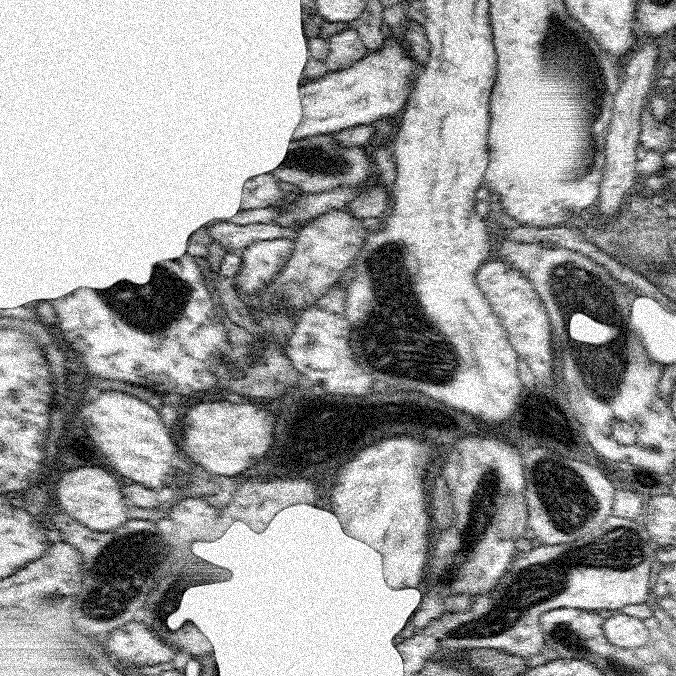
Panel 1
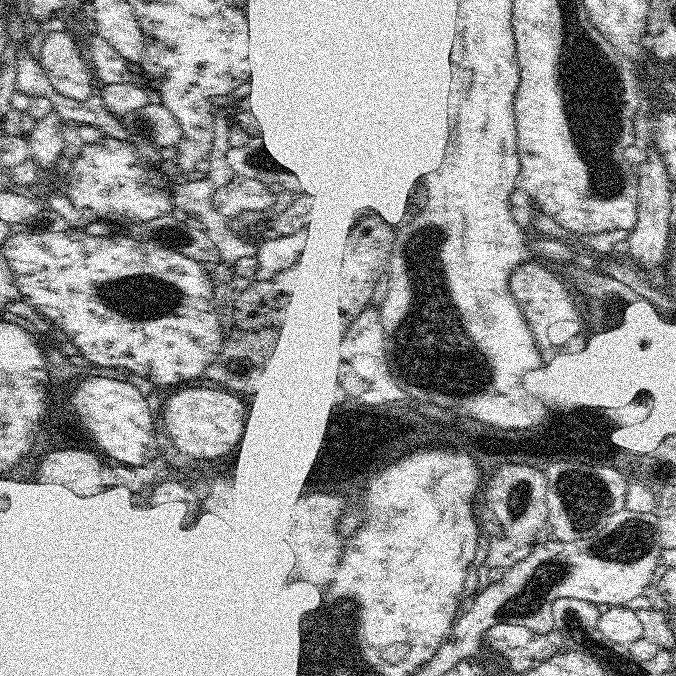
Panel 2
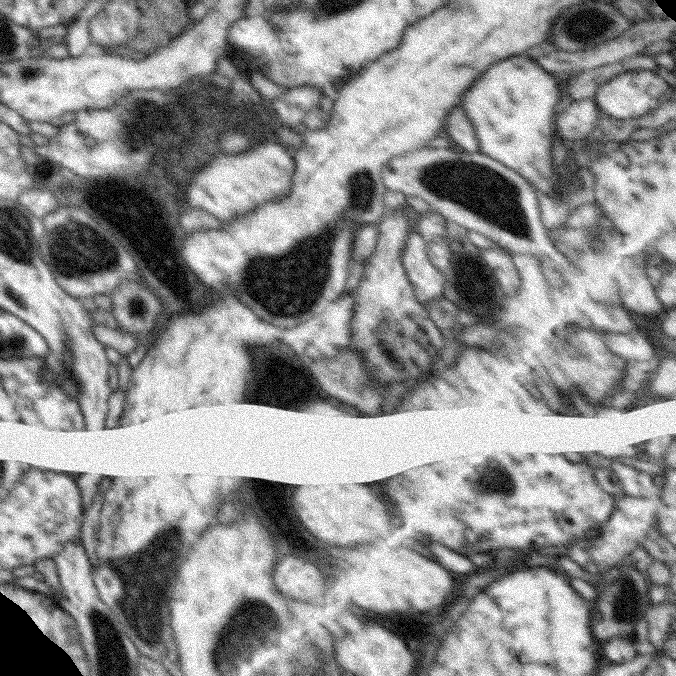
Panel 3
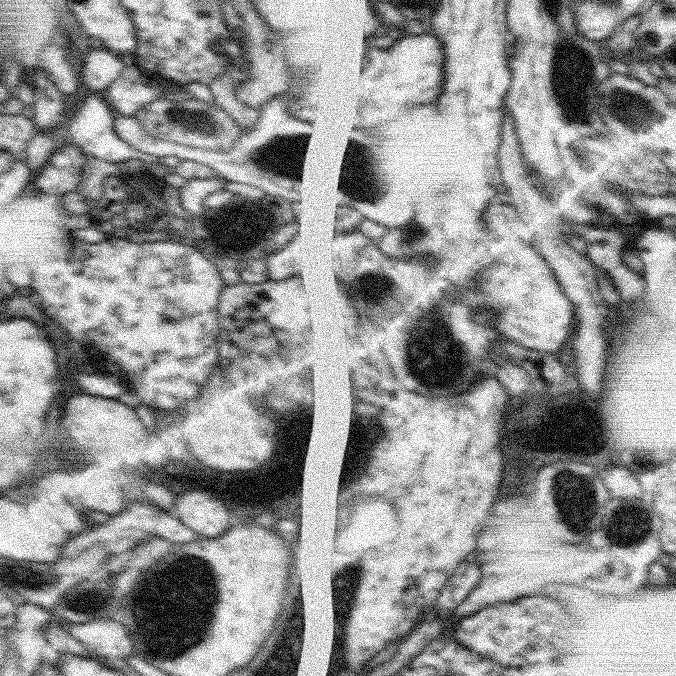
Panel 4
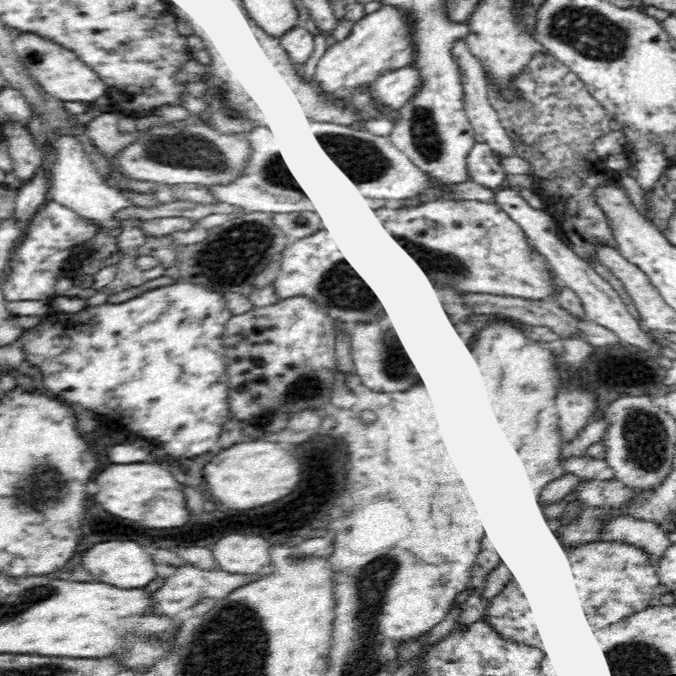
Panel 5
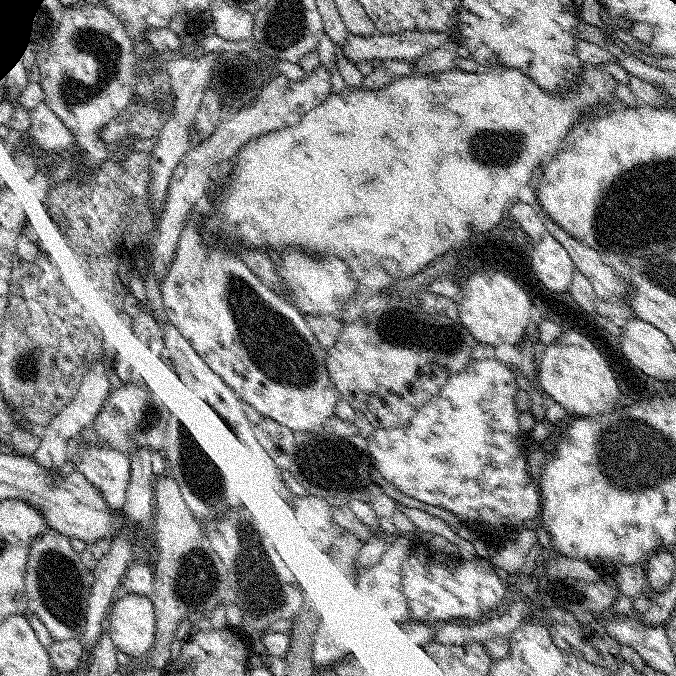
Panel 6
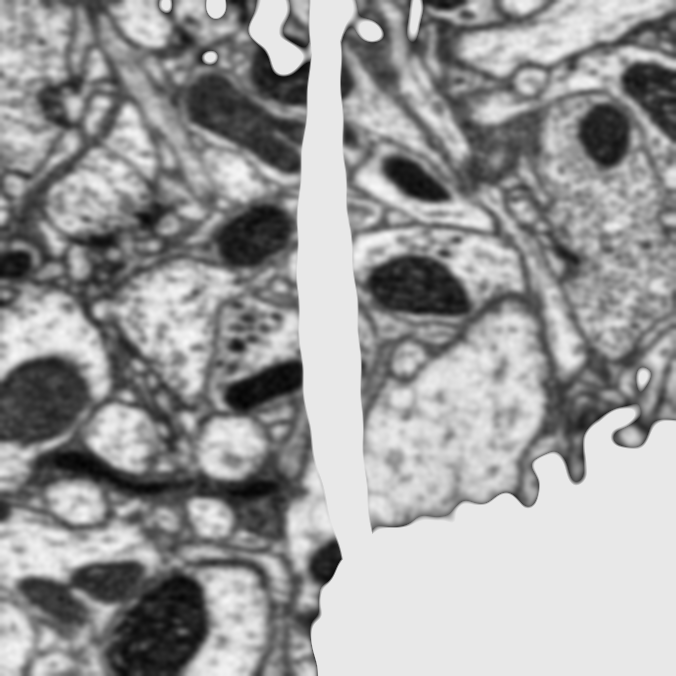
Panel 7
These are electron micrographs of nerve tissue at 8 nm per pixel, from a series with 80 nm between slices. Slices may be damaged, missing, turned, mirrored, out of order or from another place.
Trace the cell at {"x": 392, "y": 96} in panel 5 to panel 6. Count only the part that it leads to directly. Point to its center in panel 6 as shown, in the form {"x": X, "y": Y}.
{"x": 108, "y": 469}

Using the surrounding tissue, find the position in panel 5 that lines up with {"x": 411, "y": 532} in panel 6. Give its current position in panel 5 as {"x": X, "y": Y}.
{"x": 129, "y": 262}

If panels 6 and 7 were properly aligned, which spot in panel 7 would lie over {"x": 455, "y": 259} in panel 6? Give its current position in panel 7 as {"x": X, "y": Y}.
{"x": 292, "y": 452}

